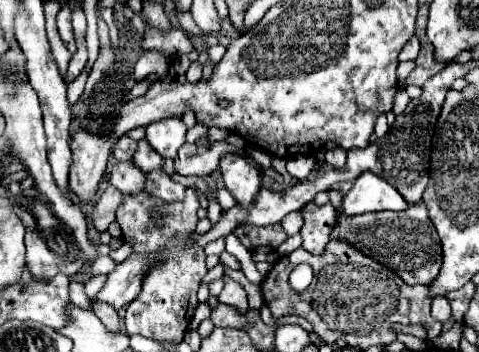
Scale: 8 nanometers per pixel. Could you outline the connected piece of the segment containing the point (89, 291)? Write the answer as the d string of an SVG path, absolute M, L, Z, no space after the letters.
M97 275L89 278L89 282L85 284L85 294L89 296L89 298L93 298L103 286L105 286L105 282L107 280L107 275Z

